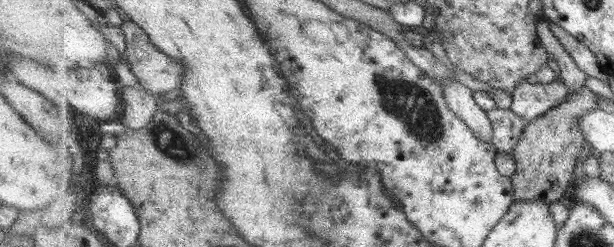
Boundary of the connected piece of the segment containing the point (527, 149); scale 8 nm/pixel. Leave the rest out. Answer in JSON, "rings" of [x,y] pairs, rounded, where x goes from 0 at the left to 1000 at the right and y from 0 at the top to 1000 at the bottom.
{"rings":[[[959,356],[928,377],[910,429],[904,429],[857,506],[837,607],[840,692],[831,713],[837,745],[837,818],[884,810],[891,822],[917,810],[923,753],[940,680],[940,636],[959,591],[941,486],[972,437],[972,397]]]}

